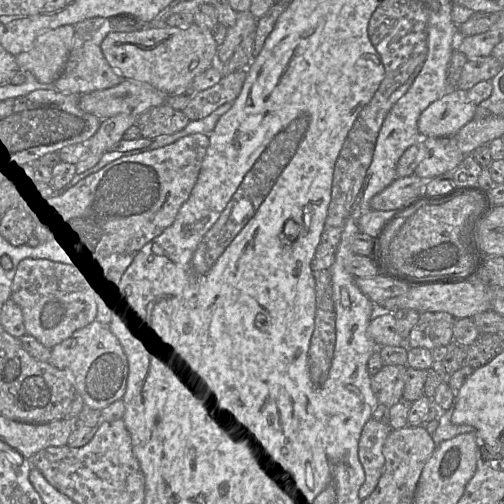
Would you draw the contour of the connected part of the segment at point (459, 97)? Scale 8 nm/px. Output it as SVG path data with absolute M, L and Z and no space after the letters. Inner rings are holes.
M459 88L449 90L421 113L418 120L421 139L454 136L474 118L475 108L467 91Z

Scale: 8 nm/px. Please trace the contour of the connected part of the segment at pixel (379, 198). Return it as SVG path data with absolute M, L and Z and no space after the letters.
M415 173L406 177L397 177L384 190L370 200L371 210L392 211L423 192L425 180Z

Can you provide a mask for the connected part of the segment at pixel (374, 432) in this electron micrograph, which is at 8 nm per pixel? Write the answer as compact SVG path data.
M370 418L364 425L358 444L358 456L365 472L365 481L359 489L361 500L368 497L376 488L383 472L385 457L383 446L392 428Z

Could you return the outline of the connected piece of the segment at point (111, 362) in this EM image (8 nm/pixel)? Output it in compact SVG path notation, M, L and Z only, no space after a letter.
M96 320L51 348L49 362L69 375L84 404L92 409L101 411L124 397L128 377L125 353L107 326Z

